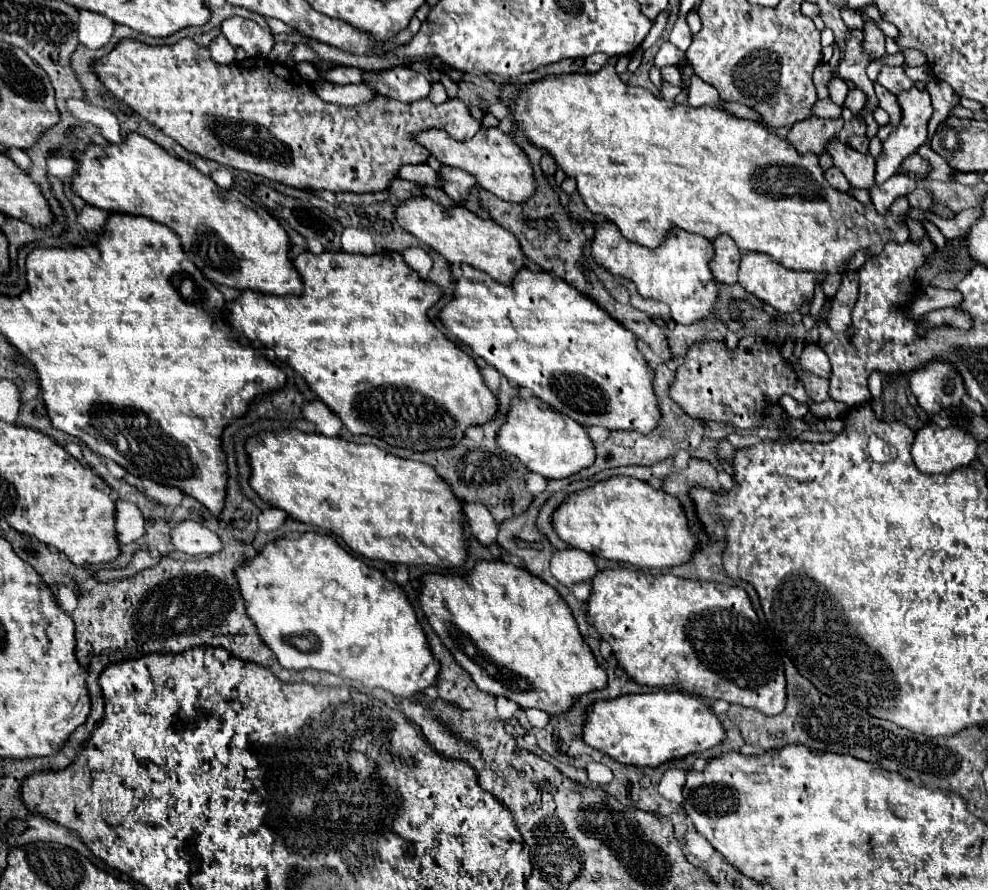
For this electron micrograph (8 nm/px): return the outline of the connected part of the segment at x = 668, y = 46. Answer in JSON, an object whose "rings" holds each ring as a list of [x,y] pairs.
{"rings":[[[666,41],[666,43],[662,43],[662,47],[660,47],[660,51],[658,51],[656,59],[654,59],[654,67],[662,69],[666,65],[678,65],[684,59],[686,59],[686,55],[680,49],[676,49],[672,43]]]}

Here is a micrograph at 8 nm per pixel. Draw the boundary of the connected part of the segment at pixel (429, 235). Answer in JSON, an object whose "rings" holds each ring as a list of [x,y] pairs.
{"rings":[[[410,197],[396,205],[394,217],[398,225],[404,227],[404,231],[418,237],[452,265],[466,263],[502,283],[510,283],[512,273],[524,267],[524,255],[520,251],[518,239],[492,219],[482,219],[464,207],[444,207],[426,197]]]}

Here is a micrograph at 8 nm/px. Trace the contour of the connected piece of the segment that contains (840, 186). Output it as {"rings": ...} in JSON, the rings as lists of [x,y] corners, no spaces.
{"rings":[[[832,167],[832,169],[828,169],[828,171],[824,171],[824,179],[830,183],[830,187],[834,187],[834,189],[838,189],[838,191],[852,191],[852,187],[848,187],[848,181],[844,179],[844,175],[836,169],[836,167]]]}

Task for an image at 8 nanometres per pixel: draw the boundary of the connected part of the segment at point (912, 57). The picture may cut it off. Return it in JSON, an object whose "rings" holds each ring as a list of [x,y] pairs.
{"rings":[[[904,49],[902,53],[906,57],[906,65],[908,67],[916,67],[916,65],[926,65],[928,63],[926,61],[926,55],[920,53],[920,51],[916,51],[916,49]]]}

